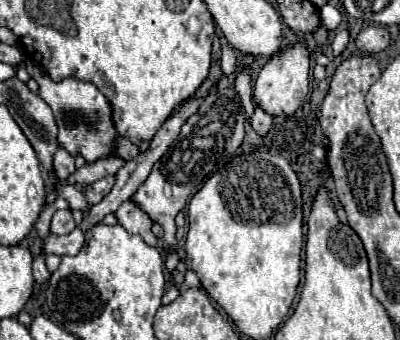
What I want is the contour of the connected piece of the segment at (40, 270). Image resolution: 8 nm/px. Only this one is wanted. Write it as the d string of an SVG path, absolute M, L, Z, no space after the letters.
M38 256L38 258L34 260L34 278L36 278L36 282L46 282L48 276L50 276L50 272L46 270L44 256Z

